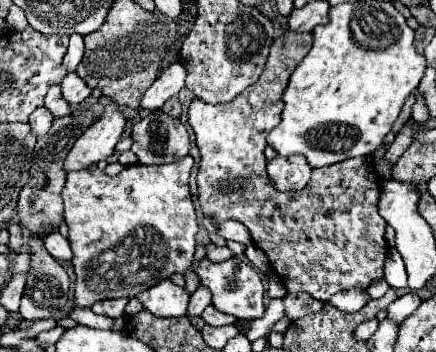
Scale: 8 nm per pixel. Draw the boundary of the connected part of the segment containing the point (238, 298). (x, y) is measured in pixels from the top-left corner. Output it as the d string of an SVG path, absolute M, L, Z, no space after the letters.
M202 258L194 270L194 274L200 280L200 286L208 288L212 294L212 306L224 314L232 314L238 320L256 320L264 316L264 286L260 280L260 274L250 266L248 262L240 258L228 258L224 262L210 262L208 258Z

